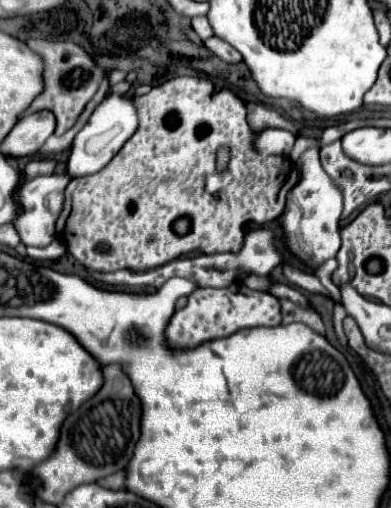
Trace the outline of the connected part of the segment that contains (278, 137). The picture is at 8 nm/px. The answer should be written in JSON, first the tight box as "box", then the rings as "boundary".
{"box":[255,128,295,156],"boundary":[[[267,128],[263,130],[257,140],[255,140],[255,148],[263,154],[281,154],[281,156],[289,156],[291,148],[293,148],[295,136],[287,130],[279,130],[279,128]]]}

